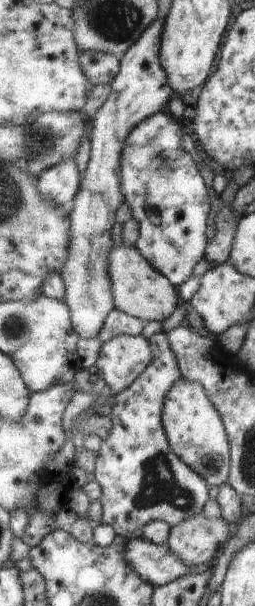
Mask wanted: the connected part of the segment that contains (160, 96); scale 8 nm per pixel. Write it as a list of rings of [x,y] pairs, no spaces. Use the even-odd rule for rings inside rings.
[[[156,19],[155,23],[145,31],[143,37],[127,52],[122,58],[121,73],[113,80],[112,91],[108,100],[100,107],[98,113],[93,117],[94,127],[92,130],[92,150],[88,162],[88,168],[83,177],[83,187],[79,190],[77,199],[73,202],[75,205],[71,213],[71,255],[69,261],[65,263],[65,269],[61,271],[67,286],[66,301],[72,311],[73,325],[85,339],[95,337],[102,338],[103,329],[107,319],[113,310],[117,307],[115,299],[115,283],[111,279],[111,253],[113,253],[113,227],[117,223],[117,213],[121,205],[126,202],[125,193],[123,193],[123,181],[121,181],[121,163],[123,163],[123,151],[125,151],[125,141],[133,133],[133,129],[139,126],[145,119],[153,117],[165,109],[177,96],[175,89],[169,81],[169,73],[163,67],[161,61],[161,50],[163,43],[163,33],[166,23],[161,19]]]

